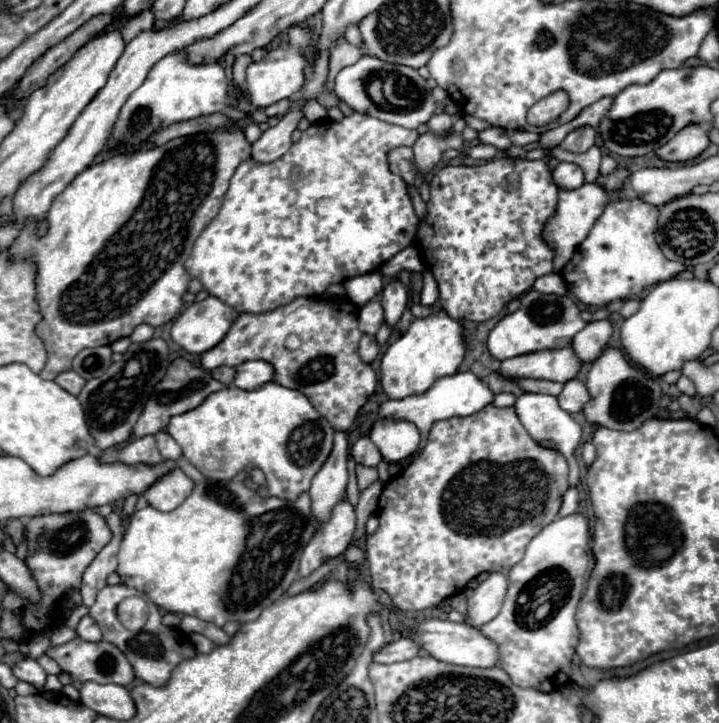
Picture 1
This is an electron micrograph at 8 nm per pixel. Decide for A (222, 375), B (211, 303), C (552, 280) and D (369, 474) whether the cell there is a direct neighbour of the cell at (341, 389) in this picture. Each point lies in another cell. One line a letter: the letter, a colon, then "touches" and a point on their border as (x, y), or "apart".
A: touches (223, 365)
B: touches (223, 338)
C: apart
D: apart

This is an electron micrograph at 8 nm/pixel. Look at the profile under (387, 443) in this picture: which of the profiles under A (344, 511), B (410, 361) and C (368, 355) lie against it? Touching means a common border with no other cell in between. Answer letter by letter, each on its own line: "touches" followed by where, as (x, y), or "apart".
A: apart
B: apart
C: apart

